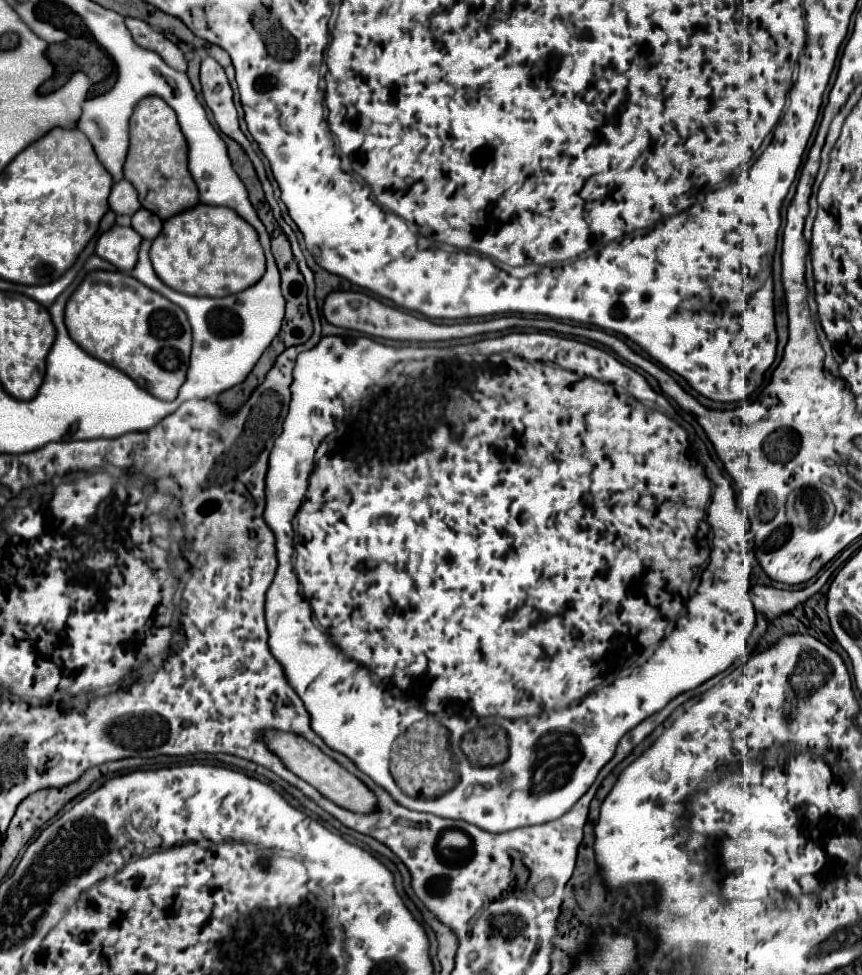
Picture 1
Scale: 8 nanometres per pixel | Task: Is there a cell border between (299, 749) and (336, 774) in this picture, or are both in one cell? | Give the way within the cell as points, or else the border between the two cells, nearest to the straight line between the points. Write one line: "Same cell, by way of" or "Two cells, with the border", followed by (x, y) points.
Same cell, by way of (325, 775)

